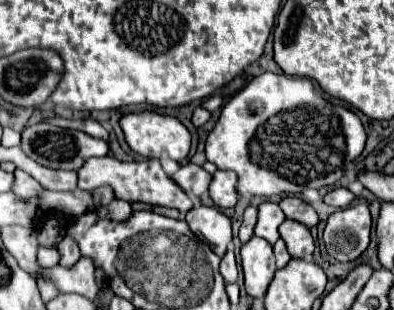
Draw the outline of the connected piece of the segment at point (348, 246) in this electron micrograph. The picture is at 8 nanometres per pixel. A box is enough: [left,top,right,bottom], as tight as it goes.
[324,204,370,262]

